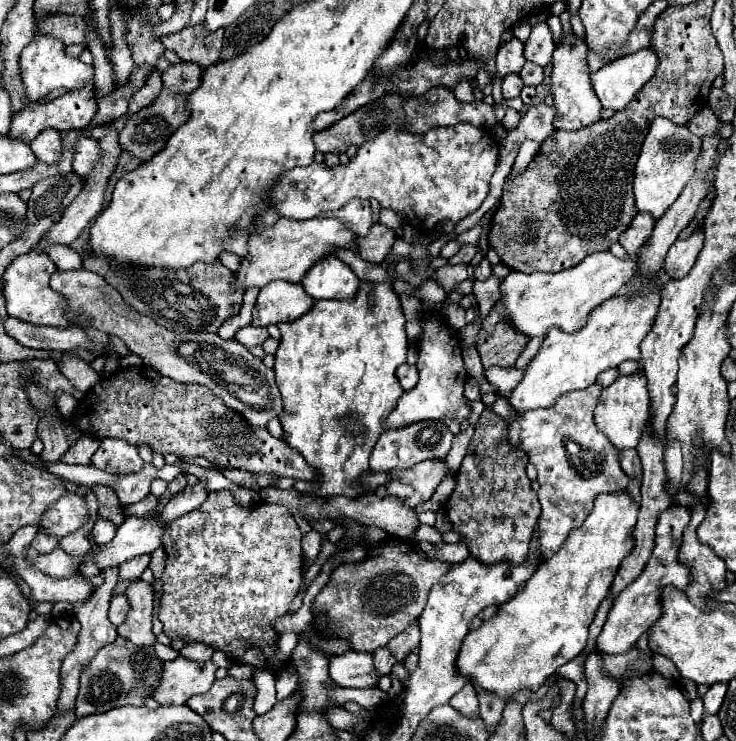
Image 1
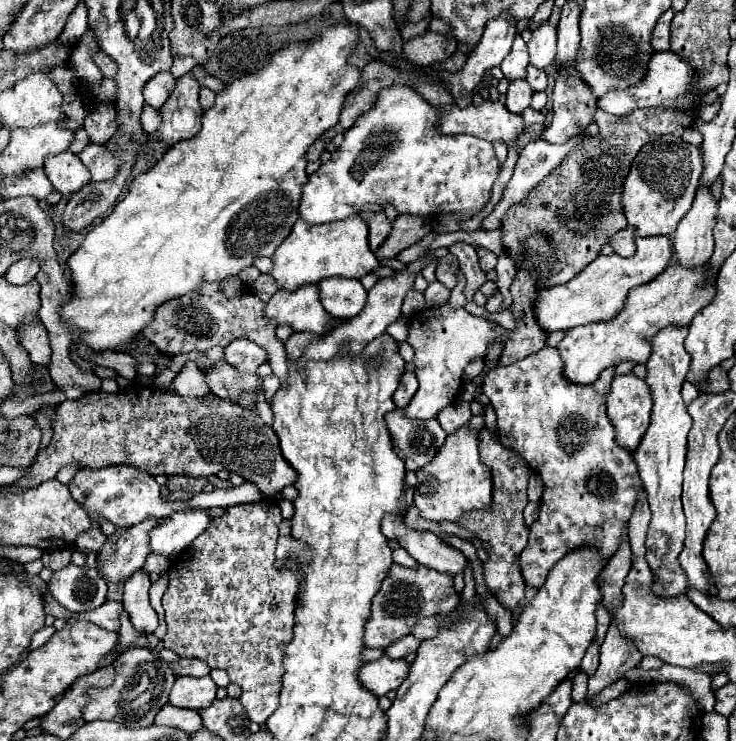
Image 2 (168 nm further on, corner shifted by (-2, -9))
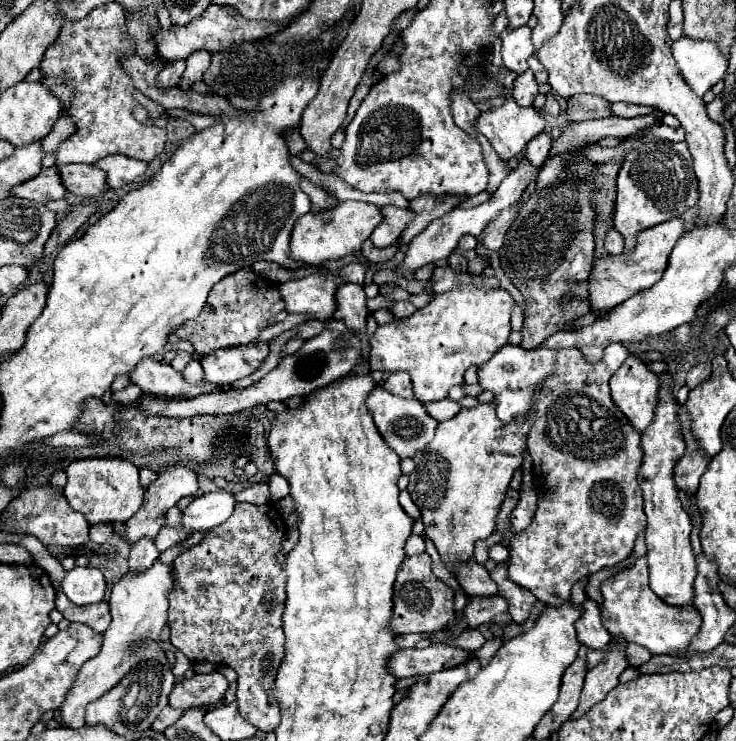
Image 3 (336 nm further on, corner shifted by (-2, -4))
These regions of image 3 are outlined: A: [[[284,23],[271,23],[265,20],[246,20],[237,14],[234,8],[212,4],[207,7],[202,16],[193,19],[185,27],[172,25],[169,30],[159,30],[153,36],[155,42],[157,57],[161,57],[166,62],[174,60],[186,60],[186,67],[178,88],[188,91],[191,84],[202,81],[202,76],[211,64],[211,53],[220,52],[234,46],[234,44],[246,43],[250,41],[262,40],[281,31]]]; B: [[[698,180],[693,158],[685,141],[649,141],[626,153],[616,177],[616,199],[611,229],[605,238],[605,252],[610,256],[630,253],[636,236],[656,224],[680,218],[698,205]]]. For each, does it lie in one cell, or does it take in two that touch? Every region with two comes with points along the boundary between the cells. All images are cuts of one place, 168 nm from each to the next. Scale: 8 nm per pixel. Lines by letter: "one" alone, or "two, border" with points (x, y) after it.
A: two, border (211, 52), (208, 50), (196, 50), (186, 59)
B: two, border (611, 226), (622, 237), (624, 252)

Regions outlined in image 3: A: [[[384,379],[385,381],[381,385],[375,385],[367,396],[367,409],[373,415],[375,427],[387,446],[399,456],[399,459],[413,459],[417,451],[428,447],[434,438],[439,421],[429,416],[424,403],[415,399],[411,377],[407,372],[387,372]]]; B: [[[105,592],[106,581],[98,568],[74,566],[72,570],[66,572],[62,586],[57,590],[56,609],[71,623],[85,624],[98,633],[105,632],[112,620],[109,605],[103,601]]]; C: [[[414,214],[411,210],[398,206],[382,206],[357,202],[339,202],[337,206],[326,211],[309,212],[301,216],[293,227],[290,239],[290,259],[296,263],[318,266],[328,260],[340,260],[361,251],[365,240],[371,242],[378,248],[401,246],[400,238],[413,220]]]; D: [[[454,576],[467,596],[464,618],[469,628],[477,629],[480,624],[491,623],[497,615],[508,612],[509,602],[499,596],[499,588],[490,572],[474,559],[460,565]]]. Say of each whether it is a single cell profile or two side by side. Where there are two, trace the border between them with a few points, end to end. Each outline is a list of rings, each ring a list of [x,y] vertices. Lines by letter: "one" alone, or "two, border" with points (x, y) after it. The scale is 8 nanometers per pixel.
A: two, border (381, 385), (394, 395), (407, 398), (413, 397)
B: two, border (61, 589), (73, 603), (79, 605), (102, 601)
C: two, border (381, 208), (382, 220), (370, 233), (370, 238)
D: two, border (498, 595), (485, 597), (467, 596)

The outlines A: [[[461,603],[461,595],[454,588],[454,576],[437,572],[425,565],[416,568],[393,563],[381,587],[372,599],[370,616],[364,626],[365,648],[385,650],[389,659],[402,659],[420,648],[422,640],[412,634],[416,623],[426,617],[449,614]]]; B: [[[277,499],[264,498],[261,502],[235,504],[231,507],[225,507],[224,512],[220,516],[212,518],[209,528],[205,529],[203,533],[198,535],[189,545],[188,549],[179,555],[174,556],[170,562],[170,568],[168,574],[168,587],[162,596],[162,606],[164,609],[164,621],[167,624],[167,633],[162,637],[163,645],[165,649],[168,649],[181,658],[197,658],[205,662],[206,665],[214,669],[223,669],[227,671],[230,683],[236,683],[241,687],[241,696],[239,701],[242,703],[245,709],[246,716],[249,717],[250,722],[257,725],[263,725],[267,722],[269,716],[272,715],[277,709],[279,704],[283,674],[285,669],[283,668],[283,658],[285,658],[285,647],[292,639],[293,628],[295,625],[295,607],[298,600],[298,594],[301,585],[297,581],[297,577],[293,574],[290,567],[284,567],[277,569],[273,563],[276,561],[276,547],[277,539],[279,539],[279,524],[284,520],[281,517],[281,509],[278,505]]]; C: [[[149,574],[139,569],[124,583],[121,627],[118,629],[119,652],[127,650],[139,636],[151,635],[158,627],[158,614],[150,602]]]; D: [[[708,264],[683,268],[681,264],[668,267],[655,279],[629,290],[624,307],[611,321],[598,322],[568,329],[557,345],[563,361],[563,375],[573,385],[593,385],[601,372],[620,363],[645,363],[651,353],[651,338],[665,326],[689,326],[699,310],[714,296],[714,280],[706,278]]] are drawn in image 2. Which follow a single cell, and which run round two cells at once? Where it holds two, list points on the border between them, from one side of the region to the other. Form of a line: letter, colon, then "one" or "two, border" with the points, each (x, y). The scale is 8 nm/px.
A: two, border (411, 634), (409, 633), (398, 638), (383, 649)
B: one
C: two, border (123, 610), (126, 612), (132, 625), (142, 633)
D: one

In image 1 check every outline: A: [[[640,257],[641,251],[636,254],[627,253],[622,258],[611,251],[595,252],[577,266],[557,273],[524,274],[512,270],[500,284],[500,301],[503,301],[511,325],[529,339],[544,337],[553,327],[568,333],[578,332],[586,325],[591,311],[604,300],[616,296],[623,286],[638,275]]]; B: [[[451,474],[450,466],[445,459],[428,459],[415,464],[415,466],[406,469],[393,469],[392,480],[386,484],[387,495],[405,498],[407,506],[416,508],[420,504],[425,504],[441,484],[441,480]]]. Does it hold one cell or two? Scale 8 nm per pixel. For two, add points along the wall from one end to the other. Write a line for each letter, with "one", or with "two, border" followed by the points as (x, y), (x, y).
A: one
B: one

